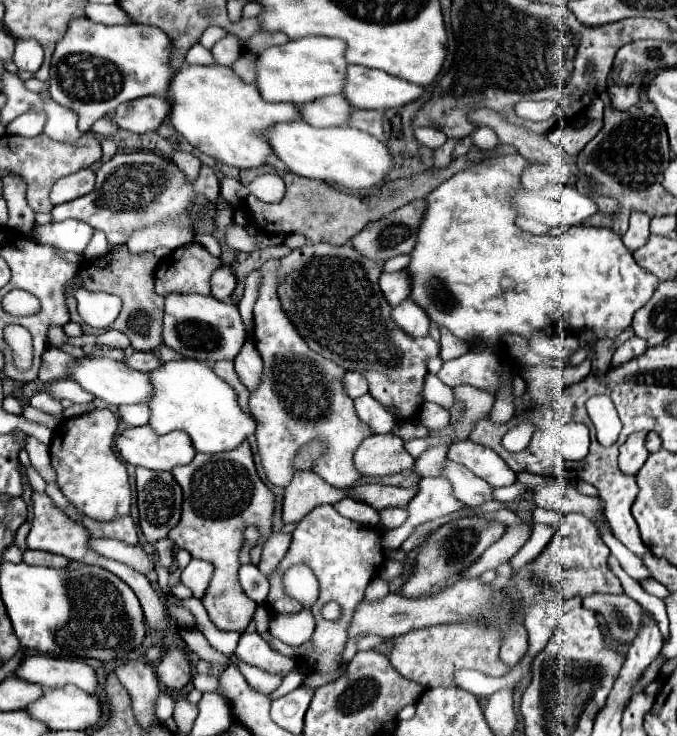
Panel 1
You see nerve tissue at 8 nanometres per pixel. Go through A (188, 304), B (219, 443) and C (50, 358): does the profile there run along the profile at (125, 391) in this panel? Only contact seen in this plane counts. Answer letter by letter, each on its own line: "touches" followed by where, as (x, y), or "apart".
A: apart
B: touches (150, 392)
C: touches (68, 366)

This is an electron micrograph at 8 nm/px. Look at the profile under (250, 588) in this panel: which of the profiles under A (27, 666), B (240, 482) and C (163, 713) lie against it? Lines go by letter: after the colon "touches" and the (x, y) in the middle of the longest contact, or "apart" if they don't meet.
A: apart
B: touches (243, 589)
C: apart

